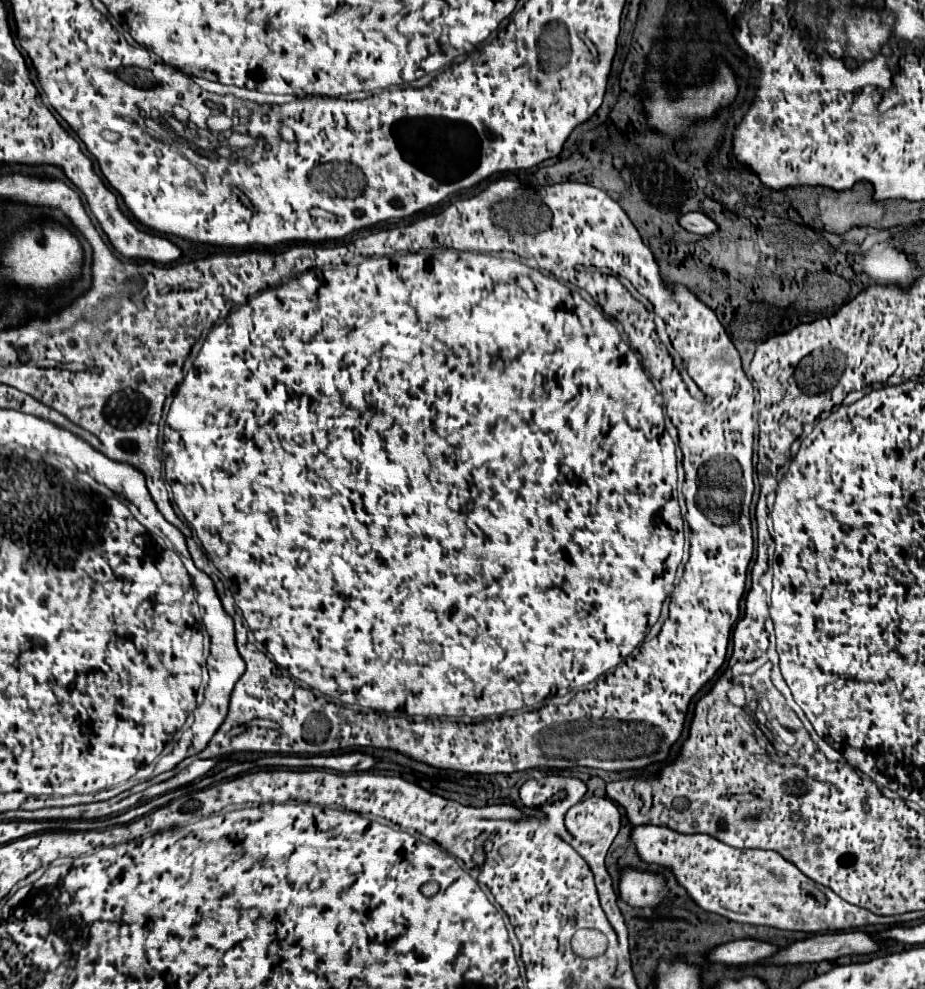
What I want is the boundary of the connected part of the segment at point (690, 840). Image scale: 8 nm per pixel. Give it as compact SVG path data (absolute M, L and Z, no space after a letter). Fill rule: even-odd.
M641 824L633 826L629 834L631 844L635 846L635 852L641 862L645 864L657 864L661 868L671 870L677 884L687 890L687 894L695 900L697 906L701 906L707 912L715 912L719 916L725 916L733 922L741 924L761 924L771 926L779 930L795 930L795 932L843 932L853 930L861 926L879 926L879 924L897 924L897 916L877 916L865 908L859 908L855 904L849 904L841 900L835 892L829 888L811 882L795 864L789 864L779 852L769 850L751 850L751 848L733 848L723 844L717 838L705 836L705 834L679 834L665 826L653 826L653 824ZM783 872L783 882L775 882L773 874Z

